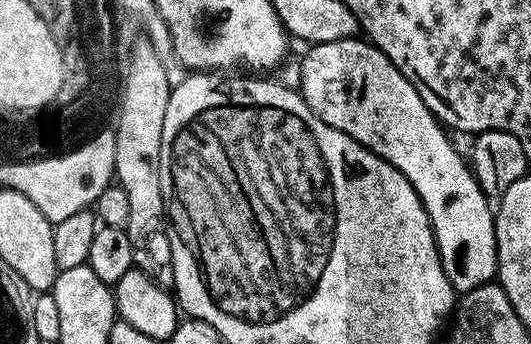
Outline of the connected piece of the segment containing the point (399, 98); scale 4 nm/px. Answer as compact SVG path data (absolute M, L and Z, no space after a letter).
M367 39L313 44L307 51L300 64L298 91L313 114L322 118L326 126L334 126L334 130L348 137L351 143L362 145L375 159L390 162L391 168L396 169L407 184L414 186L426 214L432 219L432 232L442 258L442 270L446 270L446 278L450 278L457 293L463 294L489 283L497 275L493 205L488 205L491 204L489 197L484 195L480 183L473 176L469 161L460 157L459 150L452 145L453 137L428 109L418 90L414 90L411 82L390 62L390 58L386 58L386 54L378 51Z

